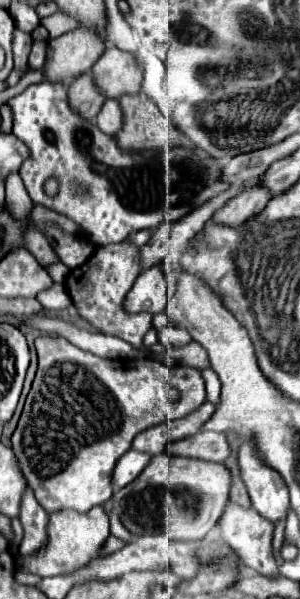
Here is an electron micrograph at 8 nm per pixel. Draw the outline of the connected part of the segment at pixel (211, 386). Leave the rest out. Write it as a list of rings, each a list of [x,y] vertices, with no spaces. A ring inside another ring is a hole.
[[[206,368],[202,370],[202,376],[206,380],[206,392],[208,392],[208,402],[212,402],[214,406],[218,406],[218,400],[220,400],[220,378],[214,370]]]

